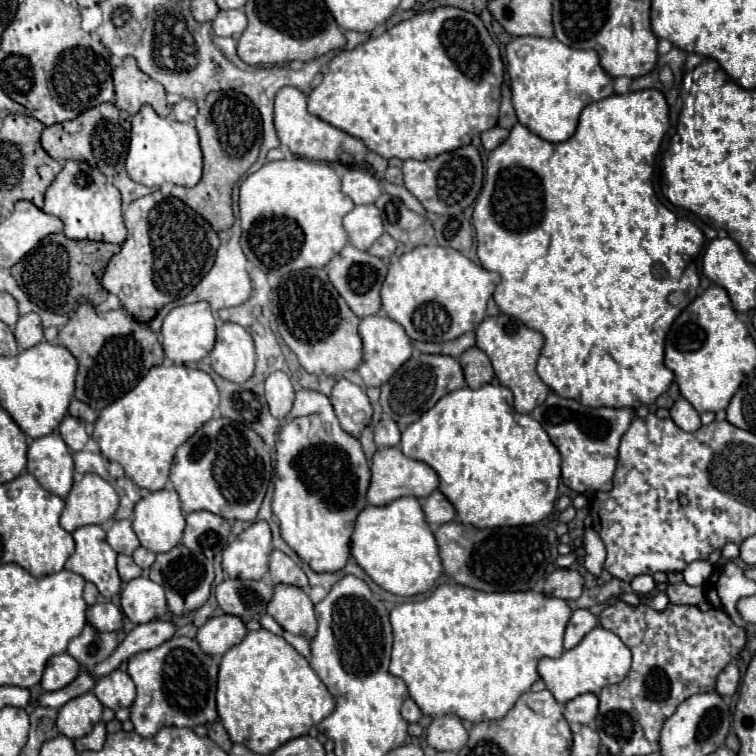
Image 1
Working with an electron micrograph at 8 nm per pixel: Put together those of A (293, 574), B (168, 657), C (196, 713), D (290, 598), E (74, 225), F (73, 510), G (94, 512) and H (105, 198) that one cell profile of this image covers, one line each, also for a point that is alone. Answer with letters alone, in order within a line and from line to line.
A
B C
D
E H
F G

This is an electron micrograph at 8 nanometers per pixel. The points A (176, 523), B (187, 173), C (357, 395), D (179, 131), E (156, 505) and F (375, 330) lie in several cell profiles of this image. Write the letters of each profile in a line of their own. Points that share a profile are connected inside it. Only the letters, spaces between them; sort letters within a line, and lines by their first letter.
A E
B D
C
F

